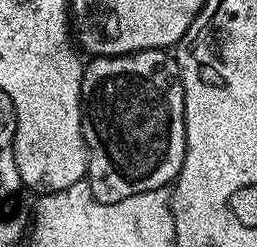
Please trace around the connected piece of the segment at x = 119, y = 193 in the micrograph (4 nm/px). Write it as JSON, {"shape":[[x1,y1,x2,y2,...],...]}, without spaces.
{"shape":[[143,49,117,57,92,57,84,66,80,116,84,118,84,142,88,148,86,180,96,201,104,205,118,203,135,193,162,189,175,182,186,155,186,127,184,88,171,52]]}

